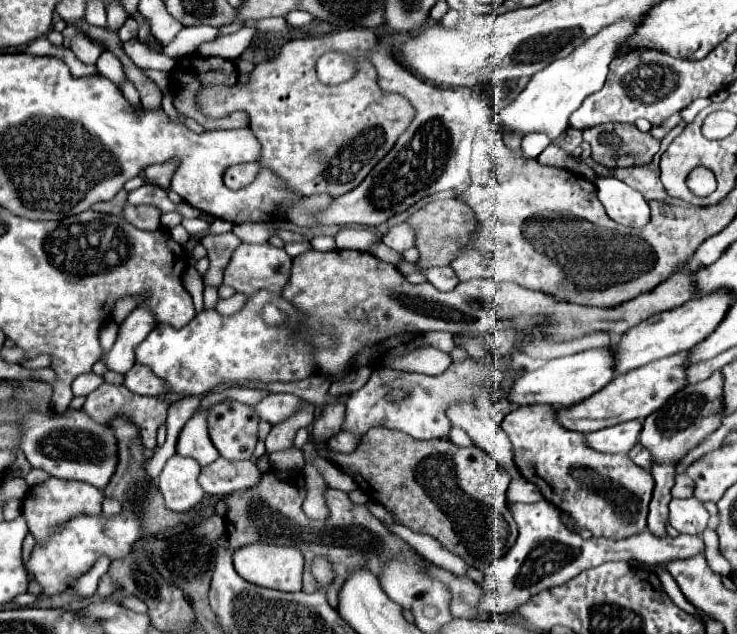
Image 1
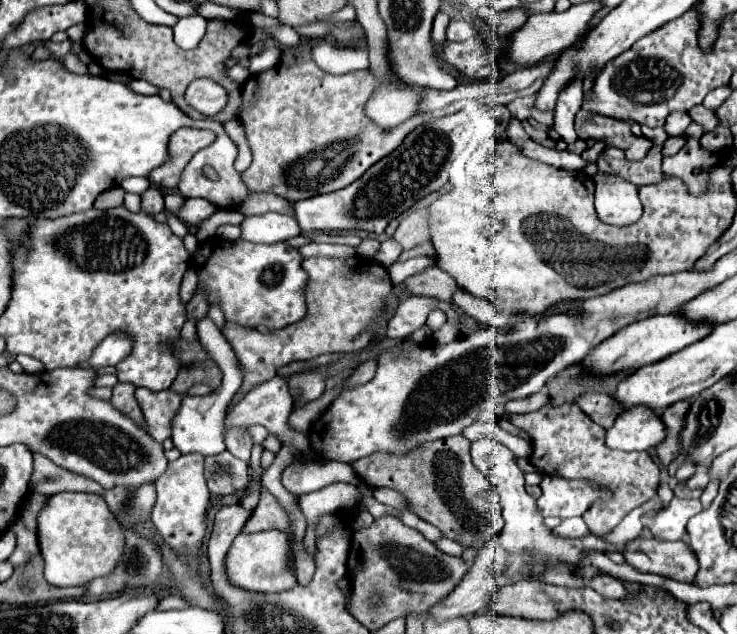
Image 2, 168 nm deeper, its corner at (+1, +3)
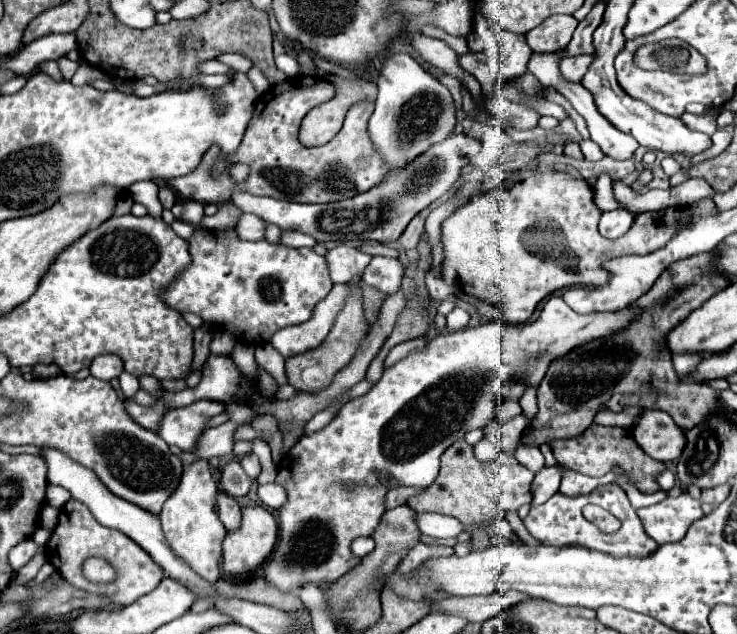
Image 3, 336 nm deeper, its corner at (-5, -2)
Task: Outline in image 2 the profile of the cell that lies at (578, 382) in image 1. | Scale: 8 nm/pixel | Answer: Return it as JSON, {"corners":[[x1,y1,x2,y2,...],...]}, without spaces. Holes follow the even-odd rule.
{"corners":[[668,314,668,316,652,316,648,320,640,320,636,324,630,324,628,328,622,328,616,332,616,336,610,336,604,344,600,344,592,354,586,356,584,366,592,368,596,372,614,372,624,368,642,368,648,364,654,364,658,360,668,358,670,354,680,352,688,344,694,344,702,338,706,338,712,332,712,324,708,322,696,322,682,314]]}

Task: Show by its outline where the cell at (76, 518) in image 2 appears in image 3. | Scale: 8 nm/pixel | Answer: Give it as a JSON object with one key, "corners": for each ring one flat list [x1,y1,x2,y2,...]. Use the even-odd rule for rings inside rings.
{"corners":[[70,499,62,511,60,511,60,517,58,517,58,525,56,529,52,531,52,537,50,541,46,543,46,557,48,561,54,565,54,569,70,583,74,585,76,589,82,589,82,591,90,591,90,593,100,593,100,595,108,595,112,599,114,605,118,607,124,607,124,605,130,605,134,603,138,597,150,593,164,577,162,569,150,559,150,555,138,547,130,537,126,537,124,533,116,531,116,529,110,529,110,527,104,527,100,525,94,515,90,513,90,509,80,503,80,501,74,501],[90,557,102,557,106,561,110,561,110,565,114,567,116,571,116,577,114,581,110,581,108,585,96,585,94,581,88,583,88,579,84,577,82,573,82,565,86,559]]}

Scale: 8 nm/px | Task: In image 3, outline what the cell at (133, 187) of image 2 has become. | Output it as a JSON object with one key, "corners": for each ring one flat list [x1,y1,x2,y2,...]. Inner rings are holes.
{"corners":[[154,181,134,183,128,189,128,193,136,203,142,203,148,209,148,215,152,215,152,217,160,217,162,215,162,205,158,201,158,185]]}

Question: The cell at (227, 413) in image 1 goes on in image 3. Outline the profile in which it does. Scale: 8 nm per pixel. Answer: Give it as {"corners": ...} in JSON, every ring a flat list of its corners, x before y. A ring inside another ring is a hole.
{"corners":[[248,453,246,457,240,459,240,465,244,467,244,471,250,475,250,479,256,479,258,473,260,473,260,463,258,463,258,457,254,453]]}

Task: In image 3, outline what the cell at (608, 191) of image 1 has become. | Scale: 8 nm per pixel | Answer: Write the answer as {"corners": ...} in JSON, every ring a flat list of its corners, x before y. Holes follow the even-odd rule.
{"corners":[[616,209,616,211,606,211,600,219,600,233,608,239,616,239,624,235,632,225,632,215,628,211]]}

